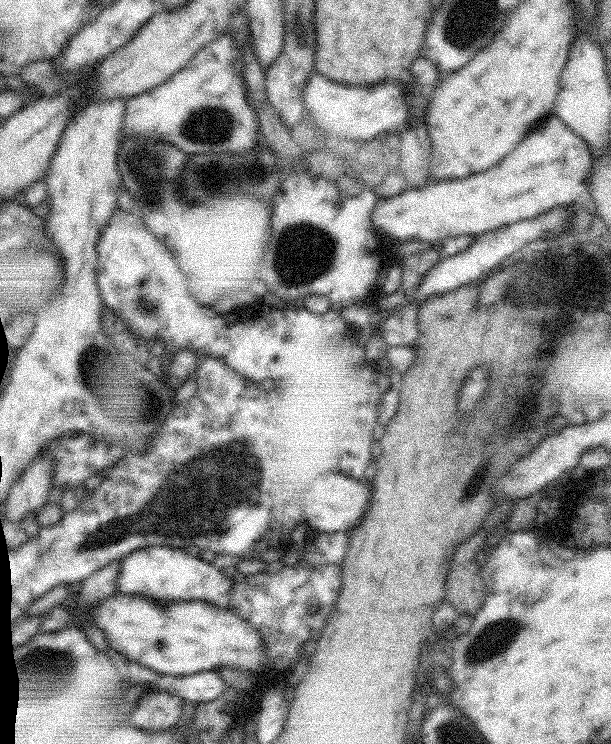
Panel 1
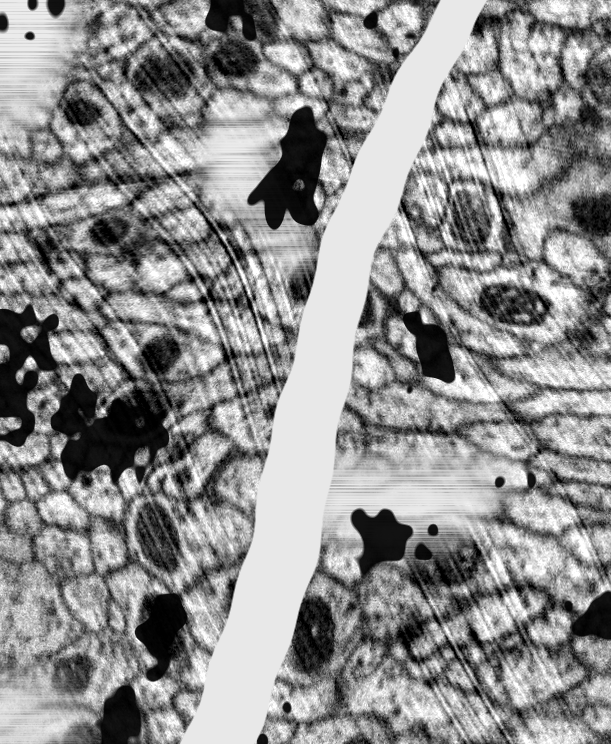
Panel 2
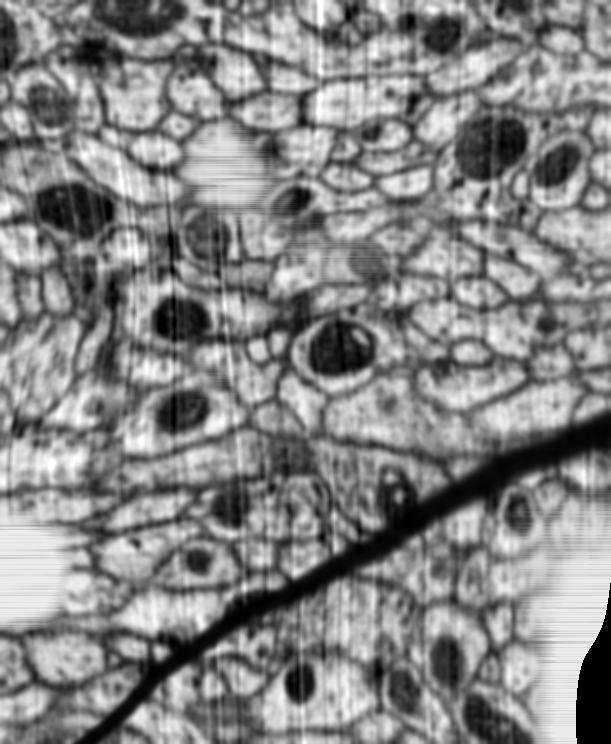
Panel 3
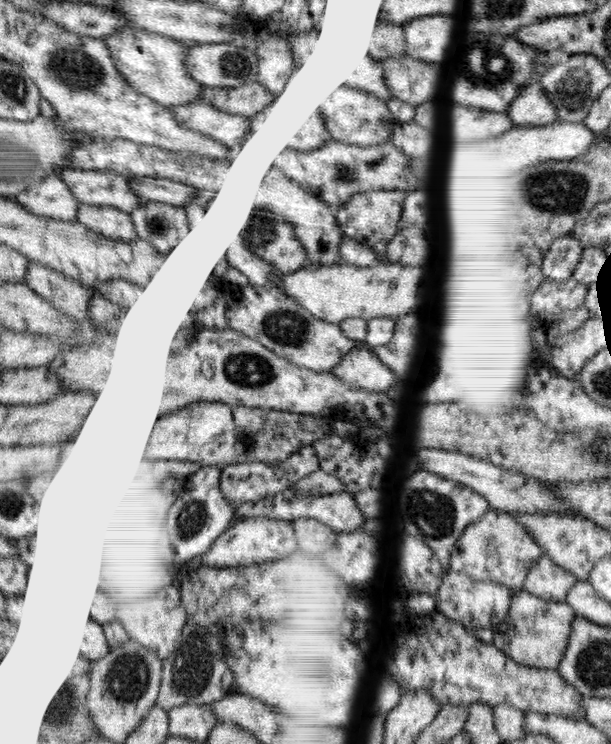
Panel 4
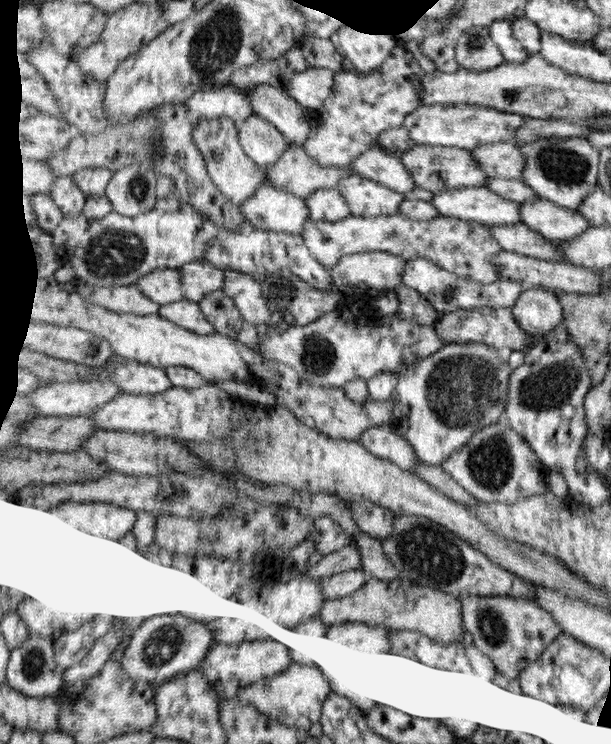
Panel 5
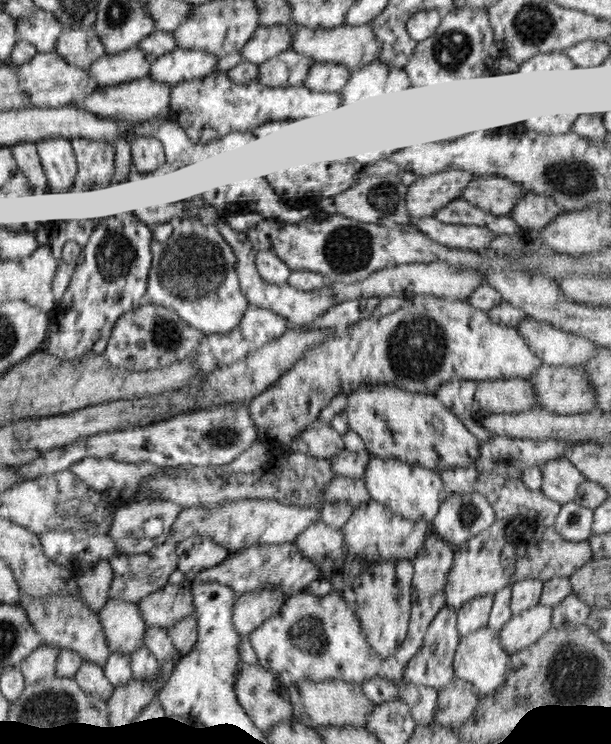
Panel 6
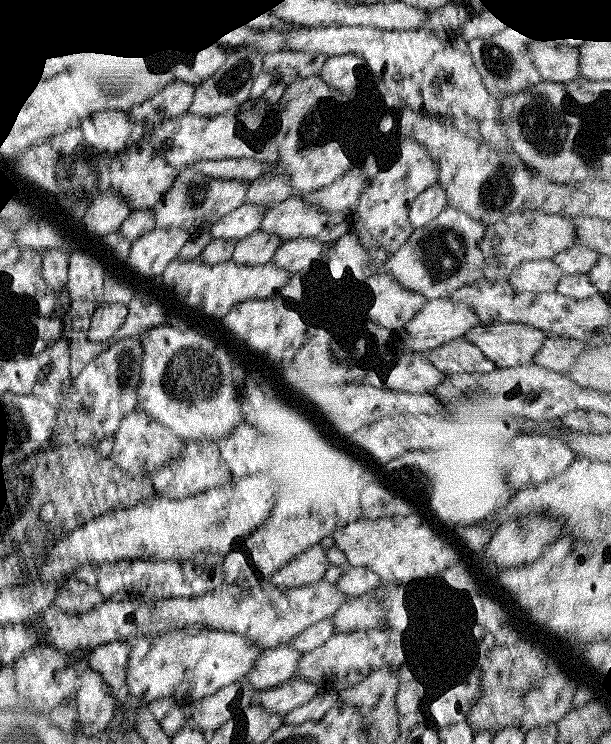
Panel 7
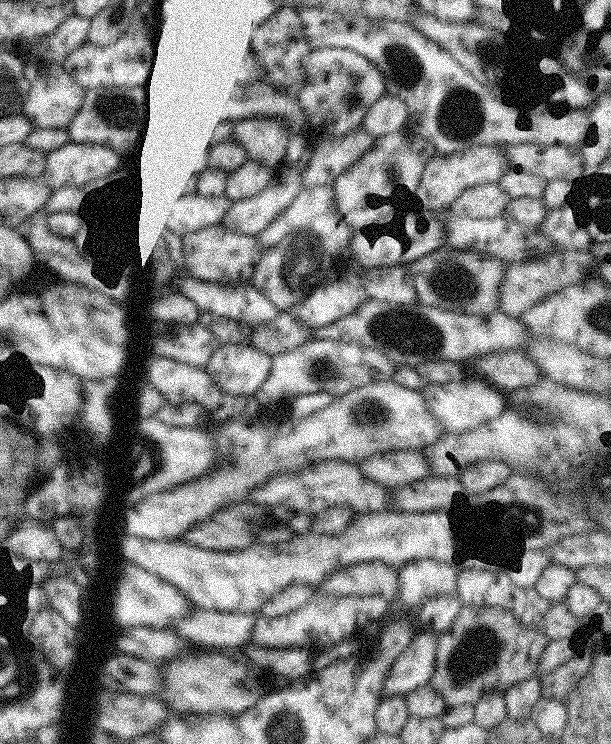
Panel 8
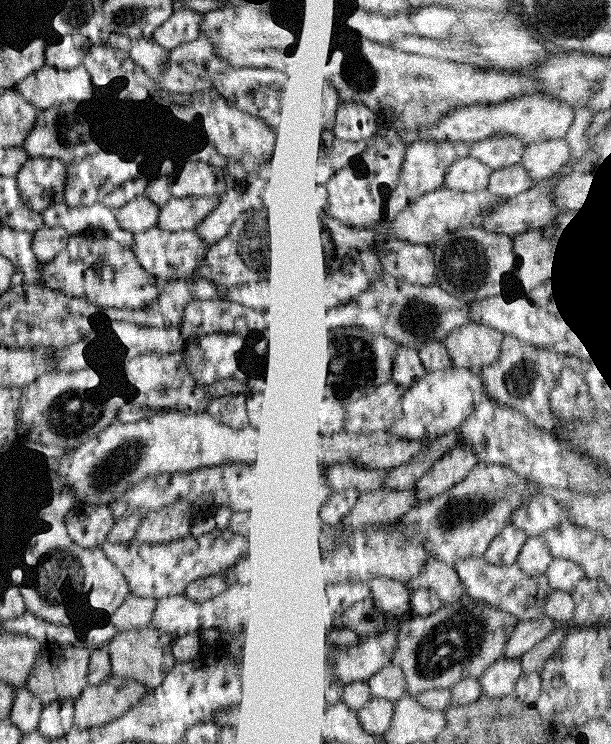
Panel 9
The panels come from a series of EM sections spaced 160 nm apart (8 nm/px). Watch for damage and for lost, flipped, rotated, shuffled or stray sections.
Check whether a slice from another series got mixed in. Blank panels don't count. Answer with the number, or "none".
1

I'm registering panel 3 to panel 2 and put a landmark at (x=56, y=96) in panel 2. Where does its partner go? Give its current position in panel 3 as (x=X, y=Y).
(x=590, y=144)

